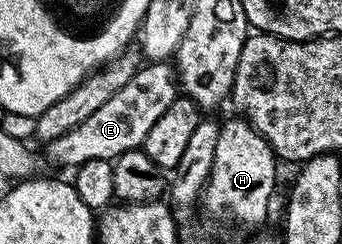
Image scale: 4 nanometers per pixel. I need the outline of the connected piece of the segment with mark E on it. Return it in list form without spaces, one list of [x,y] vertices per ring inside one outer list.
[[[151,61],[143,64],[136,75],[104,107],[98,108],[89,119],[84,119],[80,127],[72,127],[68,135],[60,135],[60,139],[45,142],[44,157],[54,165],[83,165],[88,159],[108,159],[124,155],[124,151],[132,151],[145,146],[148,131],[152,131],[156,119],[172,107],[172,103],[180,96],[178,74],[170,61]]]

